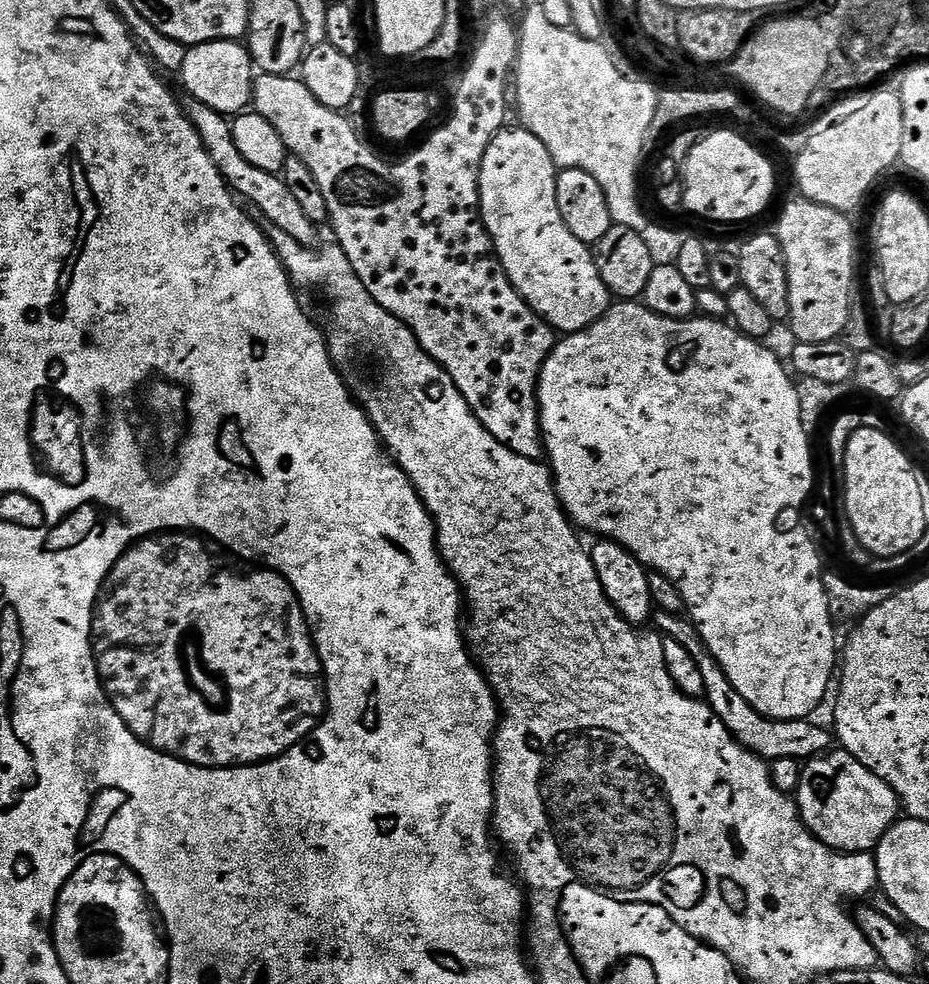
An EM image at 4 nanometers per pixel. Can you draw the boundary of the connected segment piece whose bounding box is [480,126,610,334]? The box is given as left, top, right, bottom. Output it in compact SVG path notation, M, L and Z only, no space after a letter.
M505 126L500 129L500 133L490 142L490 146L486 150L486 154L482 158L482 166L480 167L480 217L484 220L486 230L490 234L492 244L496 248L496 257L500 260L500 265L504 268L504 273L510 278L510 282L518 290L518 294L526 301L532 309L551 328L556 329L560 334L571 334L573 332L582 332L587 330L594 321L601 320L608 313L610 307L610 293L606 282L602 282L602 274L598 274L598 266L593 249L582 243L578 238L574 238L574 234L570 234L570 230L562 222L562 214L558 210L558 194L556 193L556 177L558 169L556 163L550 158L550 150L546 150L546 146L542 146L542 142L538 142L538 138L534 138L534 134L529 128L523 126Z

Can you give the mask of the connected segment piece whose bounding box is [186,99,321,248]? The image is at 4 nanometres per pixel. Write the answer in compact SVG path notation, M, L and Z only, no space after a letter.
M193 99L187 101L186 111L190 122L198 130L210 158L214 158L218 170L233 193L240 198L245 196L269 220L267 223L271 227L282 230L284 234L290 234L290 238L294 238L294 242L307 248L316 248L321 243L321 241L319 242L320 236L316 233L319 232L318 226L314 222L310 222L310 218L306 218L306 213L294 198L290 186L286 186L283 175L258 170L258 166L250 166L250 162L246 162L246 158L242 158L242 154L234 142L232 120L218 110L210 110L210 106Z

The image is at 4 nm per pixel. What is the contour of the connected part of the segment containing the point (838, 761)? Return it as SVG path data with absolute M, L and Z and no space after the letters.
M829 750L823 756L813 756L801 768L800 785L794 792L796 806L804 825L827 848L836 852L872 852L901 815L900 799L892 787L878 774L866 770L849 752Z

